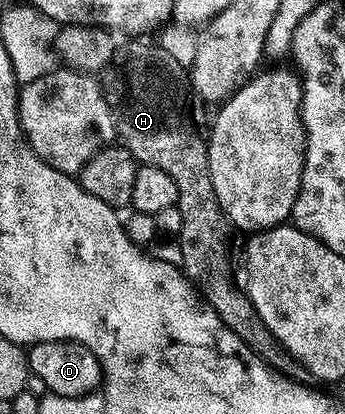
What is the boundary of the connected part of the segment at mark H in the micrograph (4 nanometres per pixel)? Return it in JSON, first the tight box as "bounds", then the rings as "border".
{"bounds":[106,48,301,376],"border":[[[136,48],[124,61],[111,65],[107,73],[106,95],[108,105],[112,107],[112,119],[116,122],[116,135],[119,143],[127,148],[132,157],[140,164],[153,164],[158,170],[166,170],[170,178],[174,178],[174,186],[178,186],[178,202],[176,209],[182,214],[182,230],[179,234],[179,246],[182,250],[183,273],[192,281],[201,296],[216,311],[218,318],[242,338],[250,346],[250,350],[258,358],[262,358],[283,376],[292,376],[301,371],[301,366],[294,357],[288,355],[283,346],[276,343],[270,330],[258,316],[258,310],[248,301],[243,287],[232,277],[232,235],[234,229],[228,222],[228,216],[218,202],[218,194],[214,194],[214,182],[210,182],[210,166],[208,165],[208,146],[205,137],[196,133],[192,120],[188,117],[188,96],[190,100],[190,76],[184,68],[168,52],[160,48]]]}

